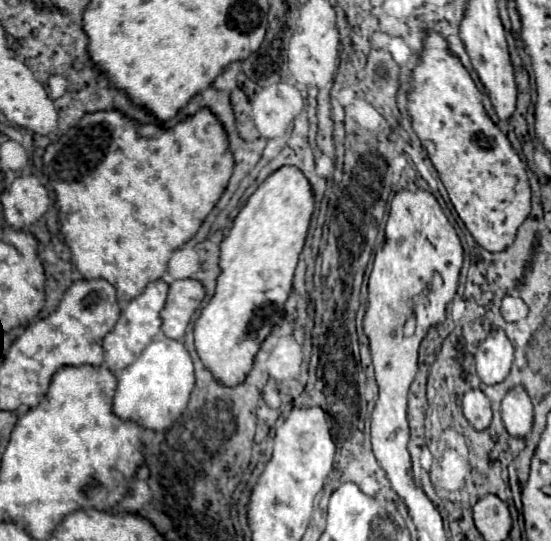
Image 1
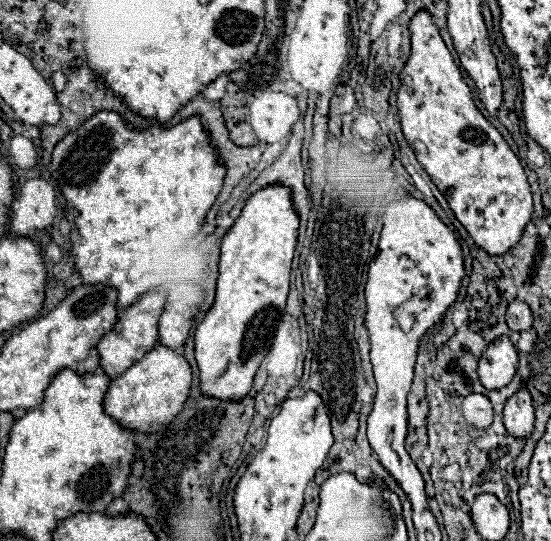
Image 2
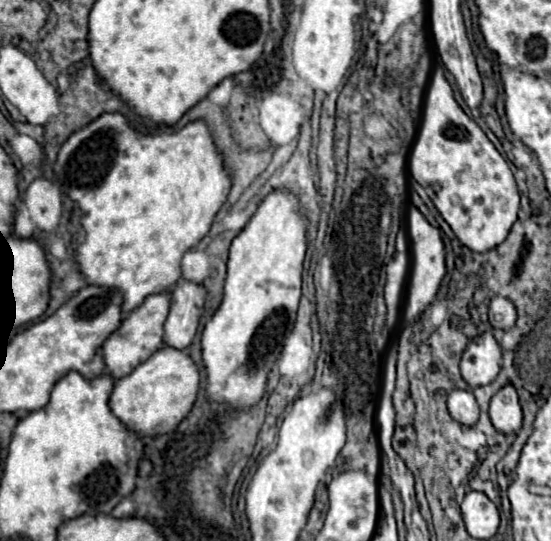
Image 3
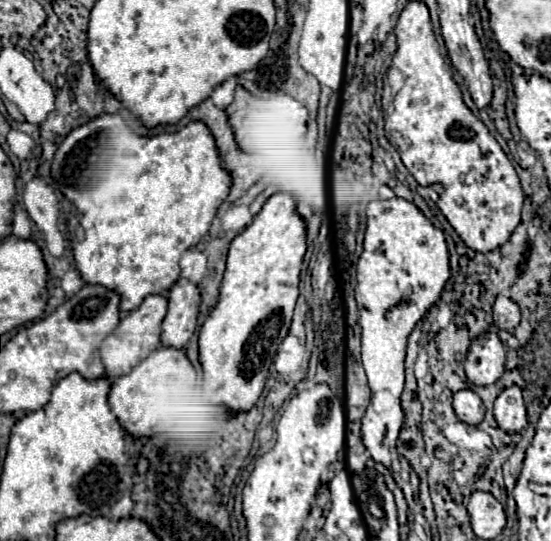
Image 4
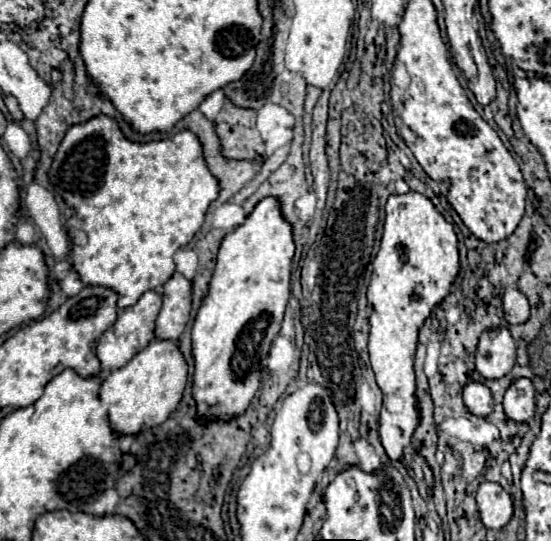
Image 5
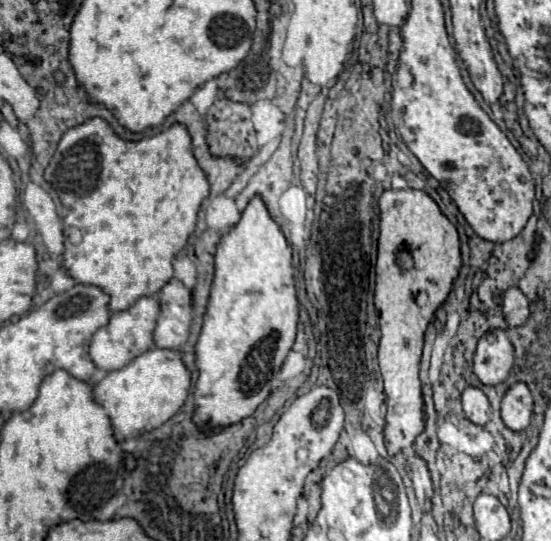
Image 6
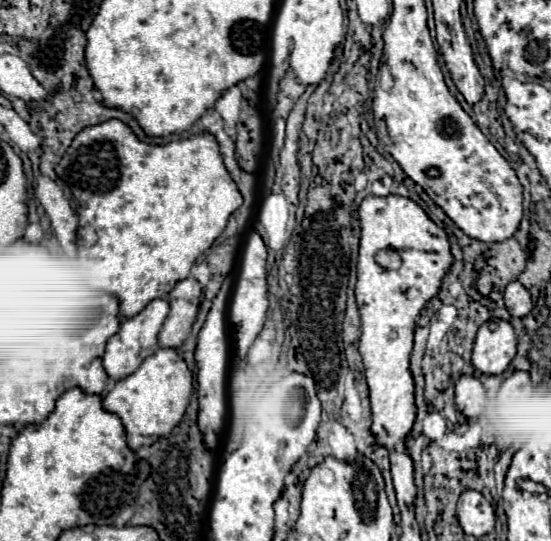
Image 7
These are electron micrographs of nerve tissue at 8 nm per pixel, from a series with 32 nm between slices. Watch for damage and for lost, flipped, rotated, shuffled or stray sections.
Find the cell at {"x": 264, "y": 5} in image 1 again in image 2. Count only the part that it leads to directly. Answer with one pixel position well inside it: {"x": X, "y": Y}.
{"x": 188, "y": 4}

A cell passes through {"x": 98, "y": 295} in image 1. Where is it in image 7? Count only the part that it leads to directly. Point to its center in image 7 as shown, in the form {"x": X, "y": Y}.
{"x": 24, "y": 387}

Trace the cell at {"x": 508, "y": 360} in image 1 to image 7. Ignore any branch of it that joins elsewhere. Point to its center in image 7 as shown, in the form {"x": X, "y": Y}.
{"x": 495, "y": 348}

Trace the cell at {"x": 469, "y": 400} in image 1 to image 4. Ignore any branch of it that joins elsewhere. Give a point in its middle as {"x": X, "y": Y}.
{"x": 468, "y": 408}

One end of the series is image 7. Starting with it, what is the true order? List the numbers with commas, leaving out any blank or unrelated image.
7, 6, 5, 4, 3, 2, 1

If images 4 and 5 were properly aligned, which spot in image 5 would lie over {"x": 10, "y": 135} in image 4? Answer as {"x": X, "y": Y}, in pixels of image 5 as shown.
{"x": 9, "y": 133}

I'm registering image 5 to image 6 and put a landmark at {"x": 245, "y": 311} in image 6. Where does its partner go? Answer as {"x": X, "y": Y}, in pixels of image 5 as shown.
{"x": 237, "y": 298}

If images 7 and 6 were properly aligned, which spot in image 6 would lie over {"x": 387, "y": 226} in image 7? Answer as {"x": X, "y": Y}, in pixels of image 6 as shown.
{"x": 404, "y": 220}

